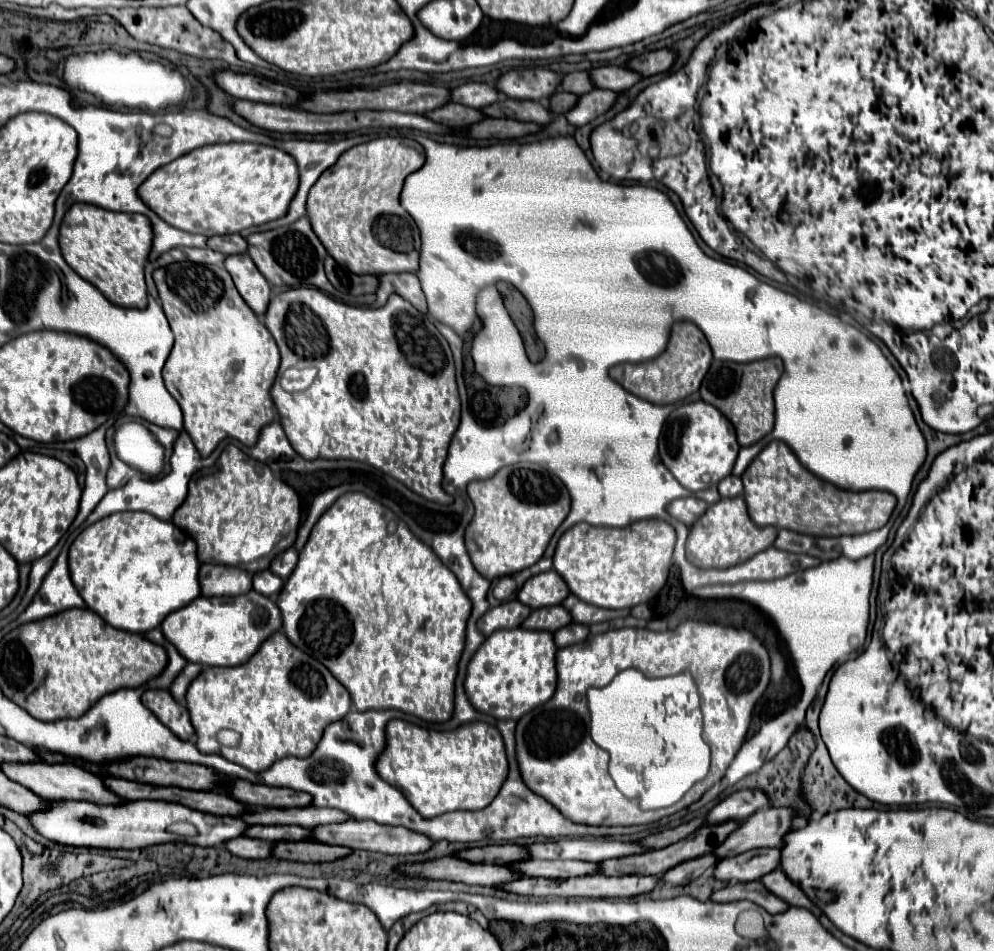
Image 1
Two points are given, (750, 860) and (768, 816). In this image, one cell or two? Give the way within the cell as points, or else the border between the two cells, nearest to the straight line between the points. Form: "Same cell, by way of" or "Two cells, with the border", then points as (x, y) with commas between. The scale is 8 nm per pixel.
Two cells, with the border (718, 860), (723, 860), (727, 857), (735, 857), (735, 855), (745, 853), (745, 851), (760, 848), (780, 848)

